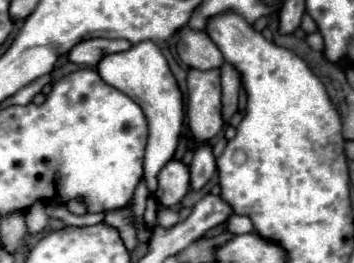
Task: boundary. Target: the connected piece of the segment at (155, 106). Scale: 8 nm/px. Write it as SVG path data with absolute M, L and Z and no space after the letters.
M146 40L142 44L134 44L126 52L116 52L110 56L102 56L98 62L98 74L106 84L118 88L126 96L130 96L144 112L148 120L148 146L144 156L144 176L148 182L150 192L156 190L156 176L160 168L172 160L174 150L178 146L178 136L184 124L184 104L182 104L182 92L166 64L166 58L158 44Z

